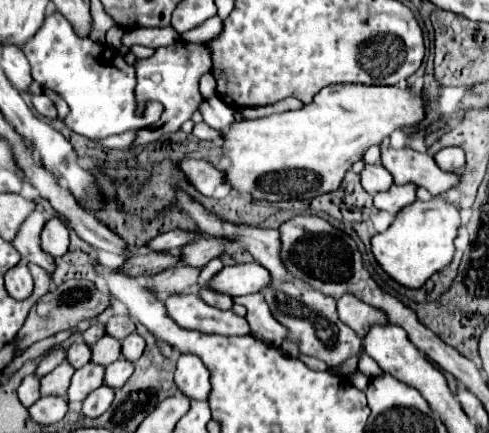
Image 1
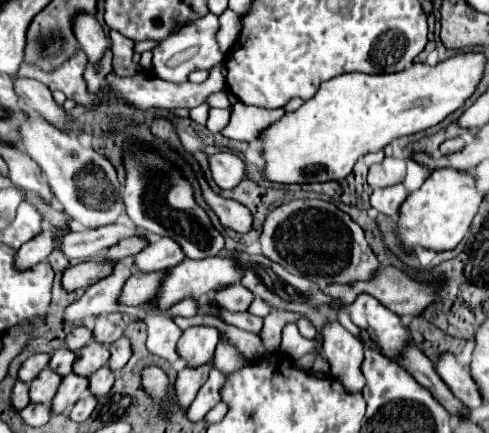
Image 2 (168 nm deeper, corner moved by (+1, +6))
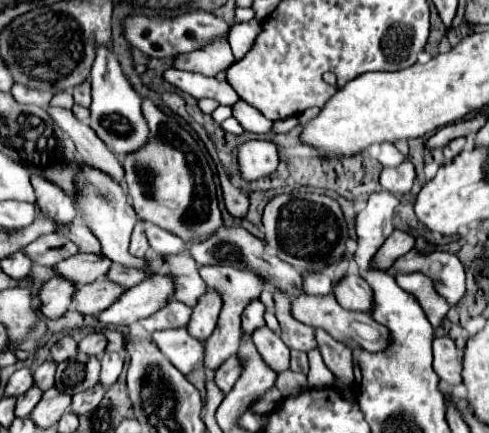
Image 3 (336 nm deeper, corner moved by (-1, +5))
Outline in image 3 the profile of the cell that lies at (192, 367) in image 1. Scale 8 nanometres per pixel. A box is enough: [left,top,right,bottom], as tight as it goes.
[188,289,222,341]

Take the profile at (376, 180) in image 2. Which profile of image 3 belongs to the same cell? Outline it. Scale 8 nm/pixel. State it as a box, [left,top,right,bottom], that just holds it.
[380,161,416,197]

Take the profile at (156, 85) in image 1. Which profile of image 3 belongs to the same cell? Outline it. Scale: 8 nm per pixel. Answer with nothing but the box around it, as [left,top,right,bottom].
[172,39,232,77]

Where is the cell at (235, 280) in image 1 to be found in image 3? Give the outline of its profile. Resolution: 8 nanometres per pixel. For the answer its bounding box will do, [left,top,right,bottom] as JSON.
[100,273,174,325]

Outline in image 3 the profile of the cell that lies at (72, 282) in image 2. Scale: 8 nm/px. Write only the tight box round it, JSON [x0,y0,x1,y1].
[40,275,78,319]

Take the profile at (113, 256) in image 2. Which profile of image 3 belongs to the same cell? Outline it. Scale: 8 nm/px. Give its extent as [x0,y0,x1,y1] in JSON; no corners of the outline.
[56,253,112,287]

